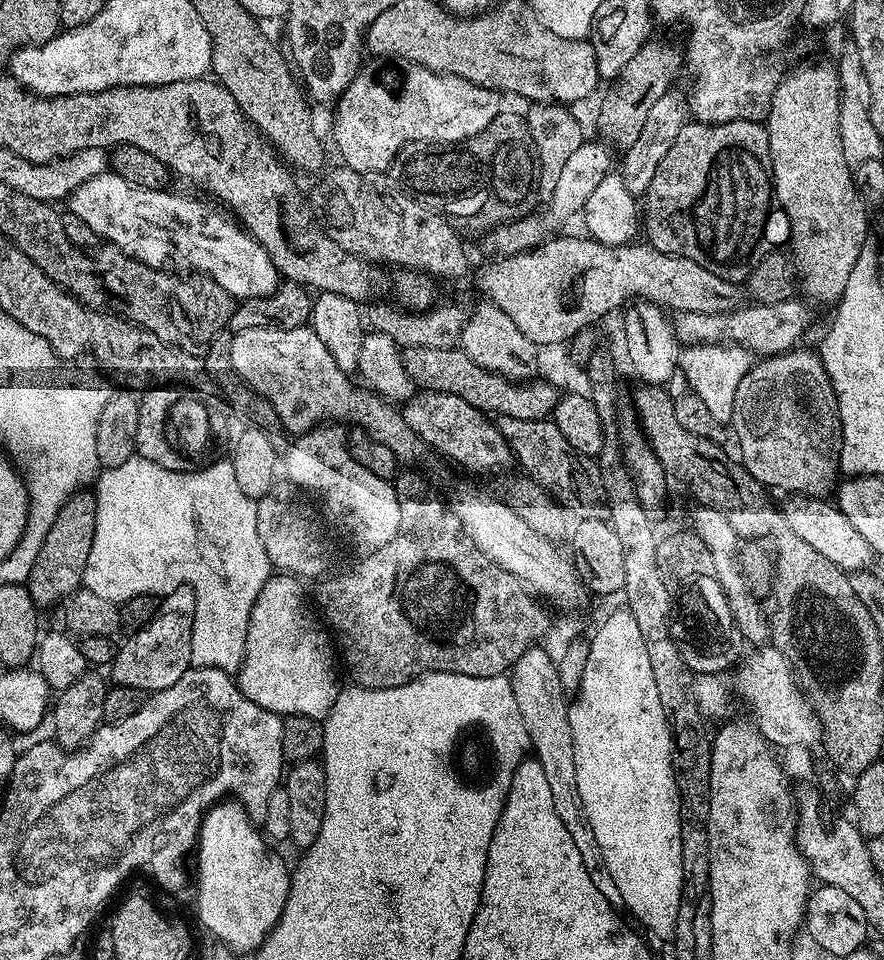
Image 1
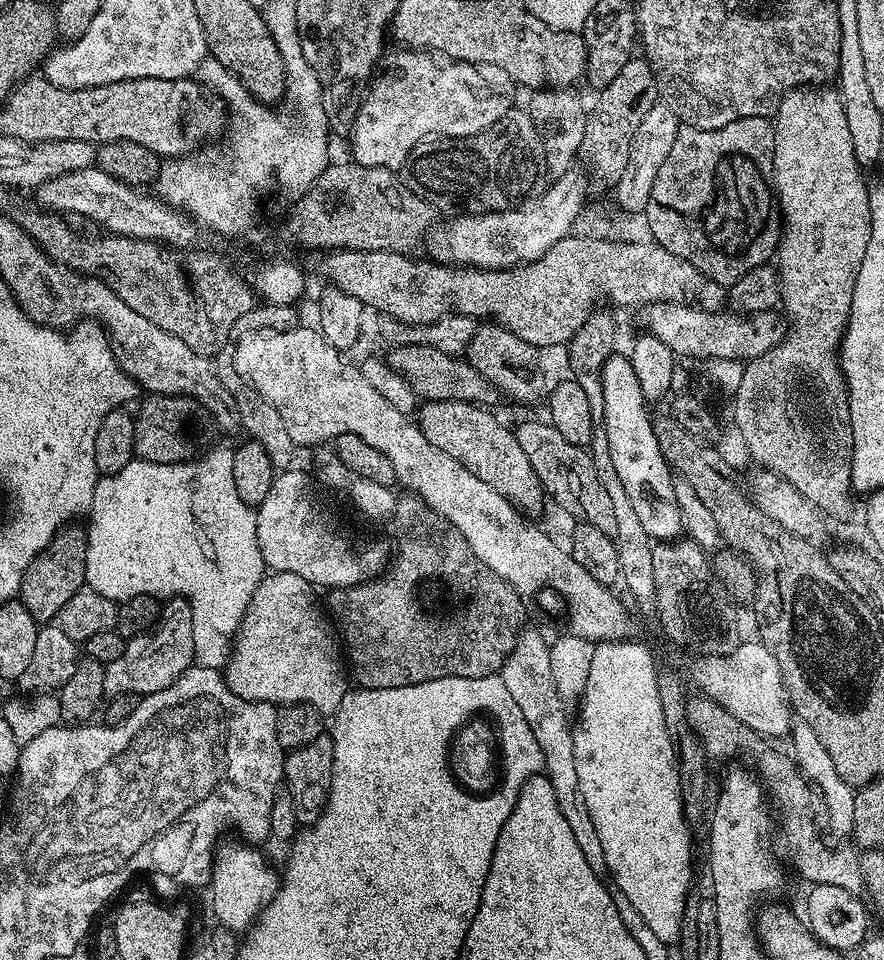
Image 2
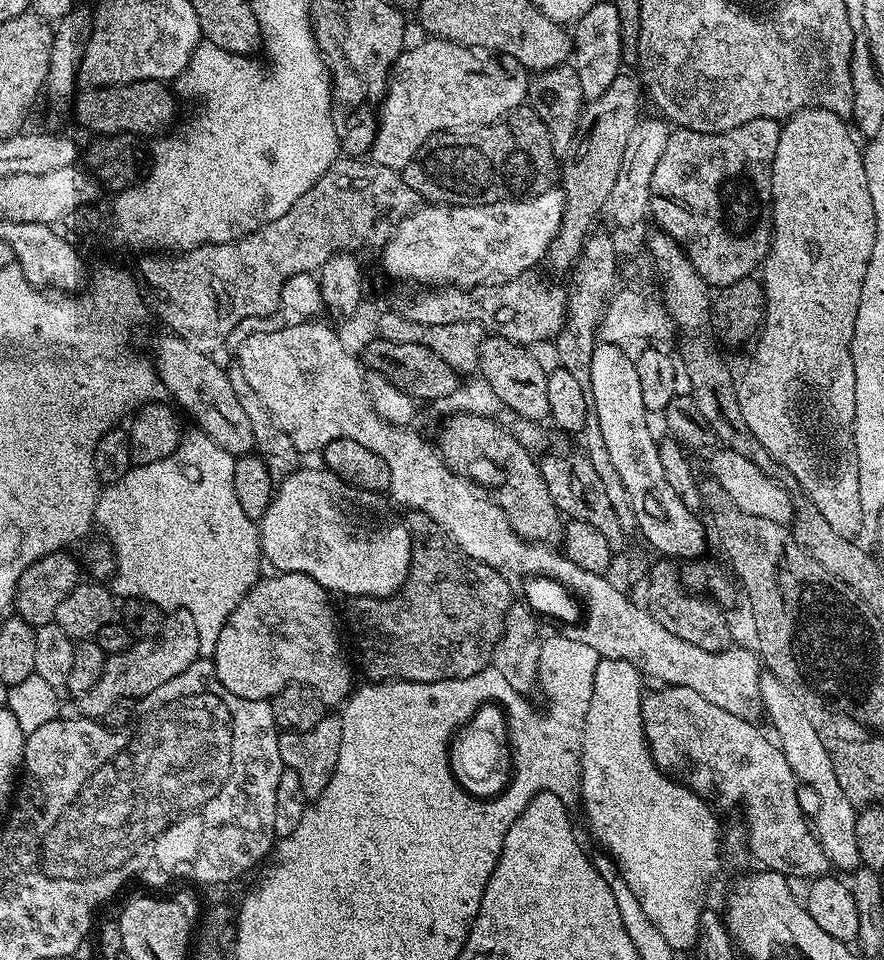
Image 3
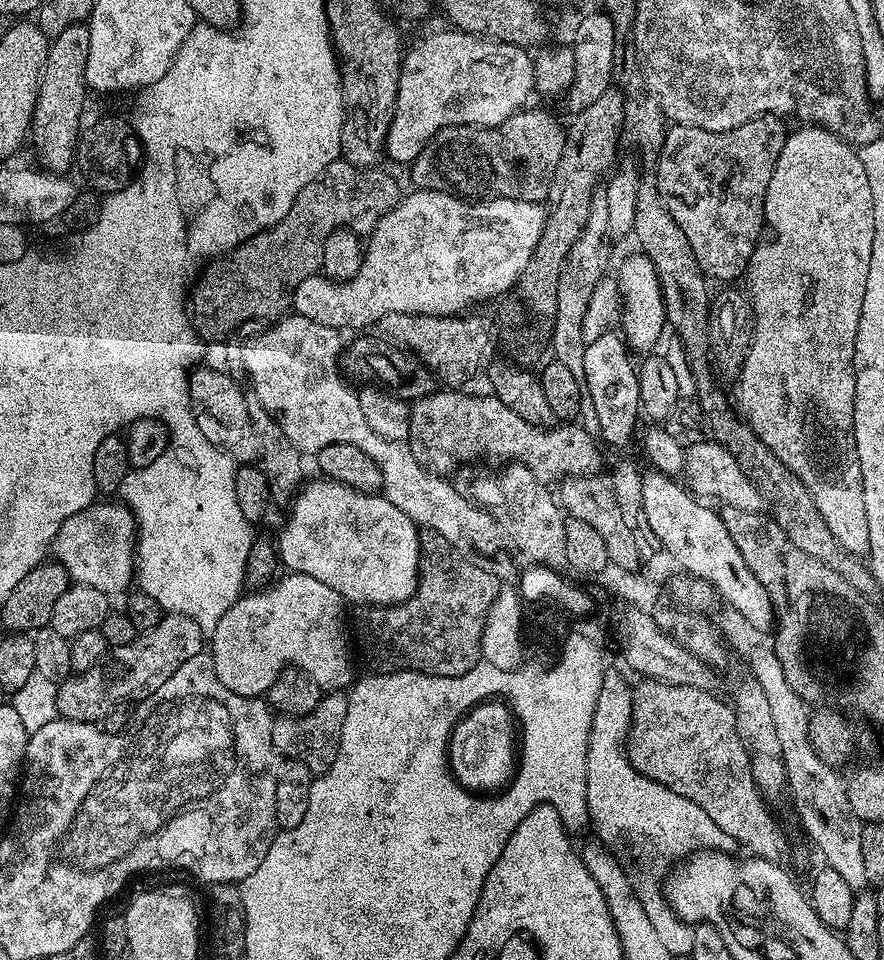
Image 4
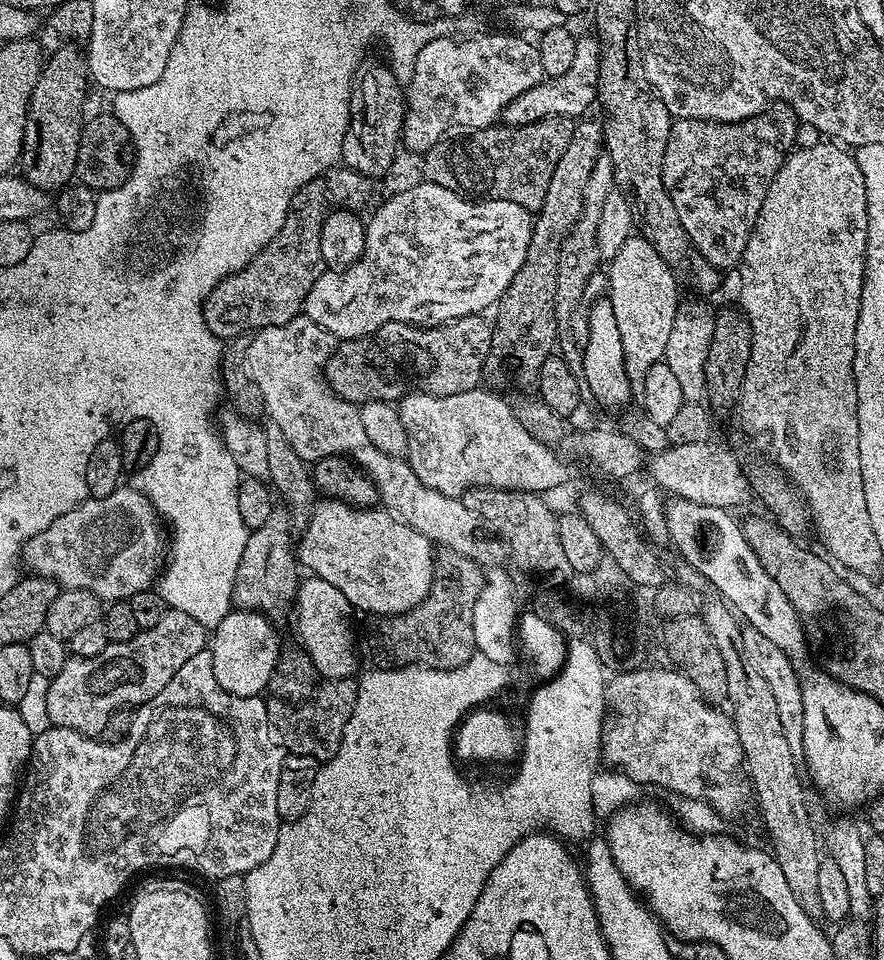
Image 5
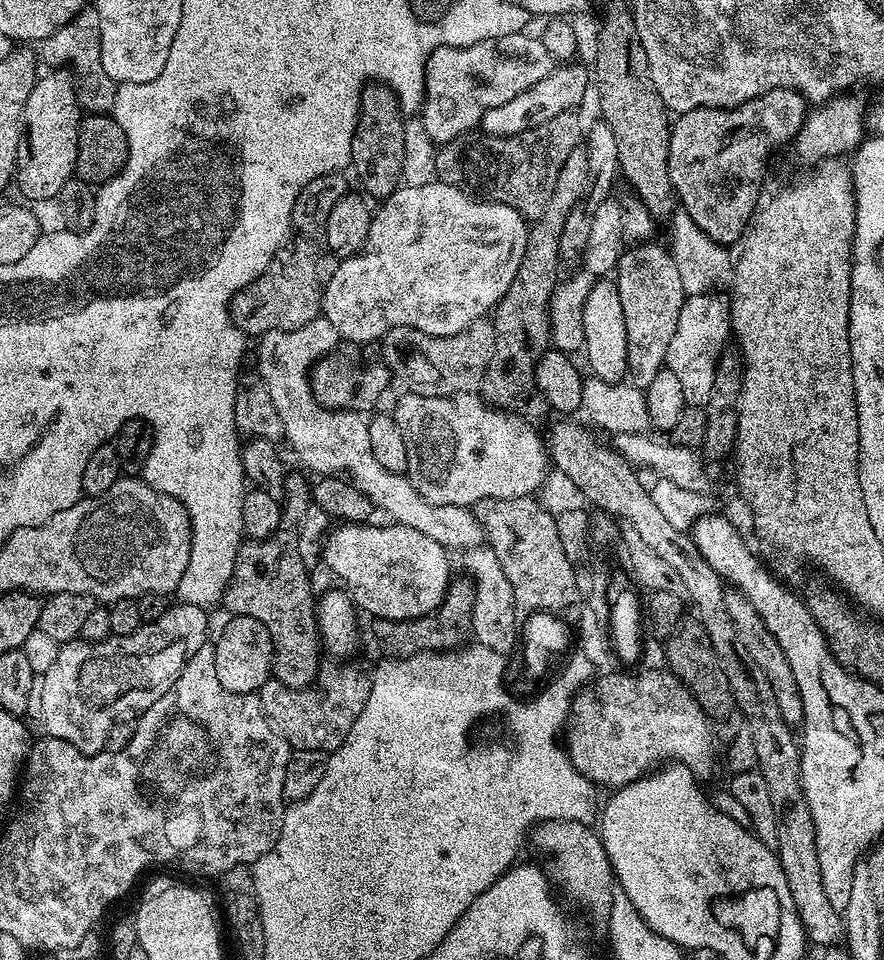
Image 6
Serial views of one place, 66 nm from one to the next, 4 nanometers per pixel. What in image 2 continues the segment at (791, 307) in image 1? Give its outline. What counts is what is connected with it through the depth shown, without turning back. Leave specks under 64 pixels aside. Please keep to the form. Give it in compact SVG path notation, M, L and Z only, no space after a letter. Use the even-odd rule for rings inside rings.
M652 303L643 307L642 320L652 336L670 347L678 358L739 360L761 357L781 341L786 331L783 319L775 312L756 312L751 316L737 312L708 312L689 303Z

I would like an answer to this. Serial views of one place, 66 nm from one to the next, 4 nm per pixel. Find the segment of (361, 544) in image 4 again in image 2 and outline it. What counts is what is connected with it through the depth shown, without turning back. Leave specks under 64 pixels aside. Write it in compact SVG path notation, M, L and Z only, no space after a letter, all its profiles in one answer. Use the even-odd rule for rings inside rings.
M293 466L287 470L280 470L273 475L272 485L270 486L270 494L266 494L266 498L262 498L262 502L255 509L256 513L256 533L258 534L258 550L262 550L262 558L264 559L265 569L272 572L288 571L290 574L298 574L304 578L308 584L319 586L321 584L324 590L334 588L348 588L351 584L363 584L366 580L371 580L383 573L390 564L390 544L384 540L376 540L373 544L368 544L365 548L359 548L356 544L351 544L342 533L336 532L336 524L330 517L324 513L324 508L320 505L320 496L316 493L316 488L312 485L312 480L304 472L299 472L299 467Z

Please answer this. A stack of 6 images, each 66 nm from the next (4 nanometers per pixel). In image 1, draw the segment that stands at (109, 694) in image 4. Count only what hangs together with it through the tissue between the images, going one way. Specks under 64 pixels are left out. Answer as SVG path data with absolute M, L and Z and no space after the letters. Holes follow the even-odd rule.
M189 584L170 590L159 601L155 618L142 630L131 633L128 641L119 645L113 658L110 680L116 686L130 686L139 692L151 694L174 686L182 674L192 664L192 631L194 630L194 610L196 595Z

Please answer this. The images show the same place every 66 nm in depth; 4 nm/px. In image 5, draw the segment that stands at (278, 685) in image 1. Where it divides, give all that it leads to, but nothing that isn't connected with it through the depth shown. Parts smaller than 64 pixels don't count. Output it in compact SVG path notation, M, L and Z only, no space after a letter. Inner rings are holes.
M305 577L300 583L294 601L295 610L296 632L302 640L300 641L301 647L310 654L321 677L326 680L344 680L355 677L360 654L358 638L357 635L356 638L354 636L352 620L354 609L342 590L320 577ZM234 608L213 629L210 640L214 678L220 688L236 697L260 696L273 676L274 666L282 651L278 634L265 613Z

